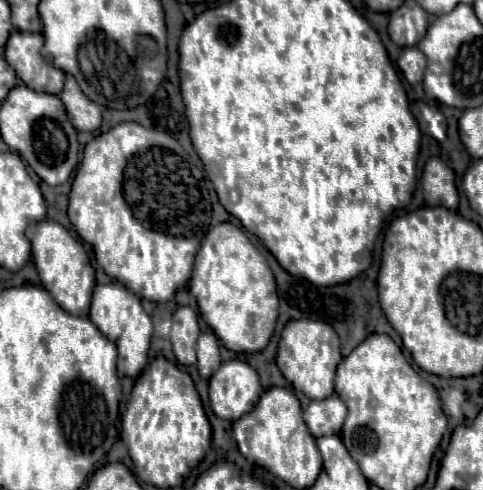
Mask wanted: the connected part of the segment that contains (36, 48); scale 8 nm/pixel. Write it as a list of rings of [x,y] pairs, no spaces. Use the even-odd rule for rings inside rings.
[[[14,31],[10,37],[12,43],[6,43],[4,57],[14,67],[18,79],[22,79],[34,91],[58,95],[64,87],[64,73],[42,59],[42,35]]]

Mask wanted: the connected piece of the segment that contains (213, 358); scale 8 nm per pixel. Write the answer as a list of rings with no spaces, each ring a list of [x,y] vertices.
[[[202,333],[198,339],[198,373],[202,379],[208,379],[218,367],[220,367],[220,351],[218,351],[218,339],[214,333]]]

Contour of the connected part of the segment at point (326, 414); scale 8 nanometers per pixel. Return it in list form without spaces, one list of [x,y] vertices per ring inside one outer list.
[[[338,395],[320,401],[310,401],[308,409],[304,411],[304,421],[314,437],[340,433],[344,419],[346,419],[346,405],[342,405]]]

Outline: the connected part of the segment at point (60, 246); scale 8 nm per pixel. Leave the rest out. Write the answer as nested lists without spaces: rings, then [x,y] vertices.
[[[48,219],[30,225],[26,229],[26,237],[32,243],[32,259],[36,263],[44,289],[54,297],[54,301],[58,301],[58,305],[62,305],[66,313],[88,317],[90,297],[92,297],[96,279],[94,279],[94,267],[90,263],[90,257],[84,245],[76,237],[72,237],[68,229],[64,229],[60,223],[48,221]]]

